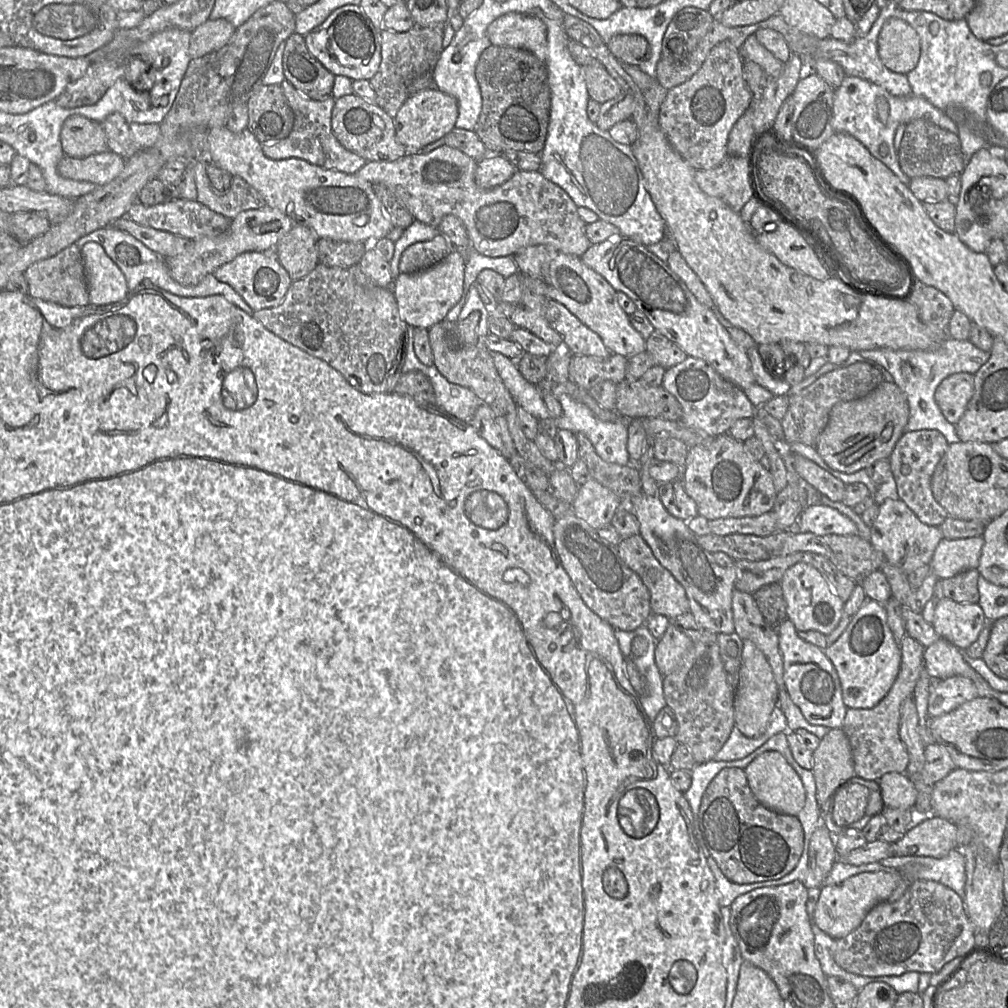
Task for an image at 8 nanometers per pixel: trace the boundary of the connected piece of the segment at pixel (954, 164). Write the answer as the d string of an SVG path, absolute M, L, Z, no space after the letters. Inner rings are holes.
M916 119L906 125L897 158L901 170L911 179L916 177L946 179L951 175L961 174L966 166L958 134L926 119Z

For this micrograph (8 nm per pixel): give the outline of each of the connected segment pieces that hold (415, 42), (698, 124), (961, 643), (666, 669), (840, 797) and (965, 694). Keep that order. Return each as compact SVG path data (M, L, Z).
M415 24L406 32L381 30L381 62L377 73L369 82L376 93L376 104L392 118L412 94L411 84L422 76L432 75L444 50L442 45L444 26L422 27Z
M723 41L710 51L700 69L690 79L667 91L660 107L659 126L672 148L695 170L715 168L728 155L729 133L753 100L752 92L743 78L744 63L740 50L729 41Z
M942 598L936 603L932 626L941 638L965 650L977 640L987 623L978 603L957 603Z
M672 623L667 627L655 648L655 662L662 674L670 674L691 648L693 641Z
M847 782L831 800L833 821L838 827L846 828L865 816L869 790L860 783Z
M952 676L936 681L928 699L928 714L931 718L949 713L979 697L976 686L966 677Z

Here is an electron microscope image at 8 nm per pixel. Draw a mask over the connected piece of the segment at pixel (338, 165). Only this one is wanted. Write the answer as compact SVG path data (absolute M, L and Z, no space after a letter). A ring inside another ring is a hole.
M286 80L280 86L294 112L295 120L293 129L286 138L263 144L262 151L267 158L273 160L298 158L325 169L347 174L355 174L367 163L364 158L344 148L332 132L331 116L336 98L330 95L324 100L310 99Z

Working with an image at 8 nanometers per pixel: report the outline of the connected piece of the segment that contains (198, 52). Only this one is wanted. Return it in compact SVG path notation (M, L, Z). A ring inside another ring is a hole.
M224 18L208 19L191 32L189 43L190 58L203 57L225 46L236 27Z

